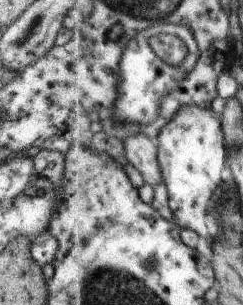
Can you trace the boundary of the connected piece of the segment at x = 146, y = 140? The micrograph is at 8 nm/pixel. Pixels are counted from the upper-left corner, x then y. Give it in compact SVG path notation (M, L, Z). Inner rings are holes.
M139 133L135 137L129 137L124 142L127 149L127 157L141 174L145 182L153 188L164 183L163 171L159 165L158 143L156 139Z

